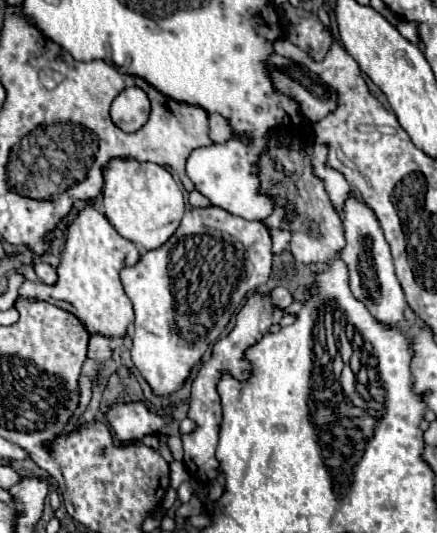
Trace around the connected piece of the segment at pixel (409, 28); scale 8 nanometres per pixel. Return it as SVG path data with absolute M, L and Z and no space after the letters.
M401 21L397 25L397 31L411 43L419 43L419 33L417 33L417 25L415 23L409 23L409 21Z

